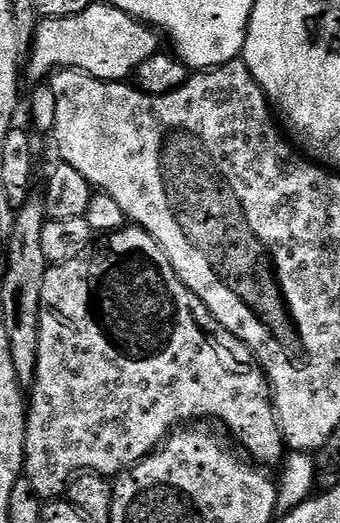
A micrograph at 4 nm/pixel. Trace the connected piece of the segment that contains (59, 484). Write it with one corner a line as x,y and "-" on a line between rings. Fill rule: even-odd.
125,225
121,231
113,231
97,238
92,246
86,249
86,253
74,257
74,261
58,263
47,268
42,286
38,373
32,393
26,403
28,424
24,434
23,478
28,479
30,485
34,485
36,492
45,501
59,500
67,492
69,483
81,473
95,473
105,477
119,476
129,467
135,467
147,459
173,431
193,421
204,421
200,419
217,419
218,422
224,423
223,430
229,436
232,434
249,451
247,454
265,468
272,469
275,463
276,466
283,464
286,458
284,434
278,425
276,410
272,404
272,388
263,367
260,366
260,360
241,339
228,334
224,326
212,316
210,309
206,309
202,300
184,284
182,277
178,277
162,245
158,245
158,241
154,241
154,237
146,233
146,229
135,225

